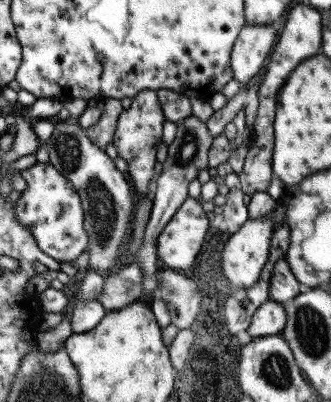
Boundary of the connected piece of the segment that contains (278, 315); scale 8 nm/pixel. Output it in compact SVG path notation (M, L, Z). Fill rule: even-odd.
M269 300L256 308L246 332L252 338L280 335L285 322L286 316L283 305Z

